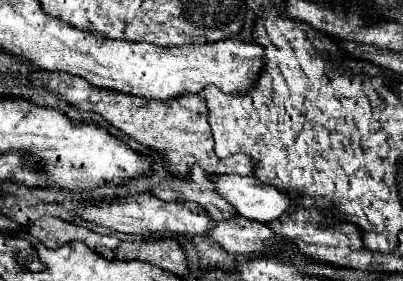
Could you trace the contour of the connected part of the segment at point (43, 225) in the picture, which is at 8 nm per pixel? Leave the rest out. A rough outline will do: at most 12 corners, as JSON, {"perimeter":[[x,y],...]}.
{"perimeter":[[41,217],[27,231],[43,245],[55,249],[73,239],[89,247],[107,243],[97,233]]}

